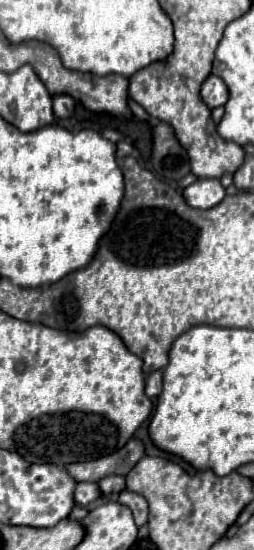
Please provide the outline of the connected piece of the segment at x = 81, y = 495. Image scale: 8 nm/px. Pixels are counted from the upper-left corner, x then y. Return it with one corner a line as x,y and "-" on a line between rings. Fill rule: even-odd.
78,482
76,490
74,490
74,500
78,506
88,506
90,502
94,502
98,498
100,498
100,492
94,482

